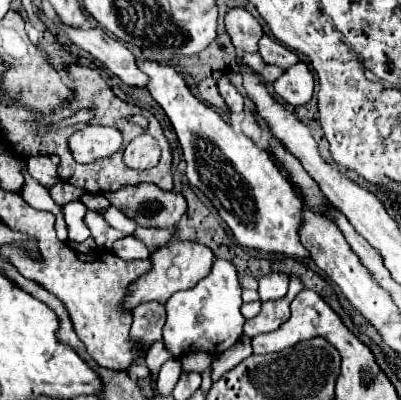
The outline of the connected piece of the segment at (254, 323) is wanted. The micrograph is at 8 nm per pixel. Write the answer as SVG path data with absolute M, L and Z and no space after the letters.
M290 275L290 289L282 299L276 301L264 301L262 311L254 317L248 319L244 325L244 335L246 337L256 337L260 333L268 333L278 329L282 323L290 319L290 301L304 289L302 281L298 275Z

